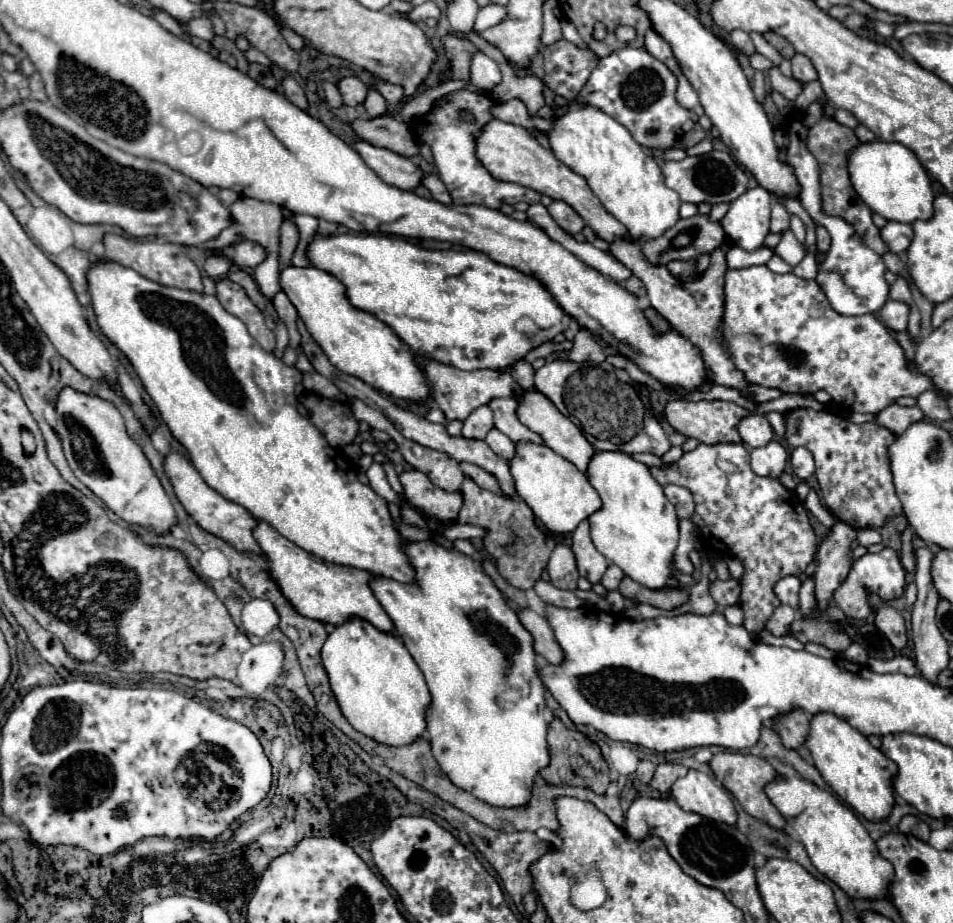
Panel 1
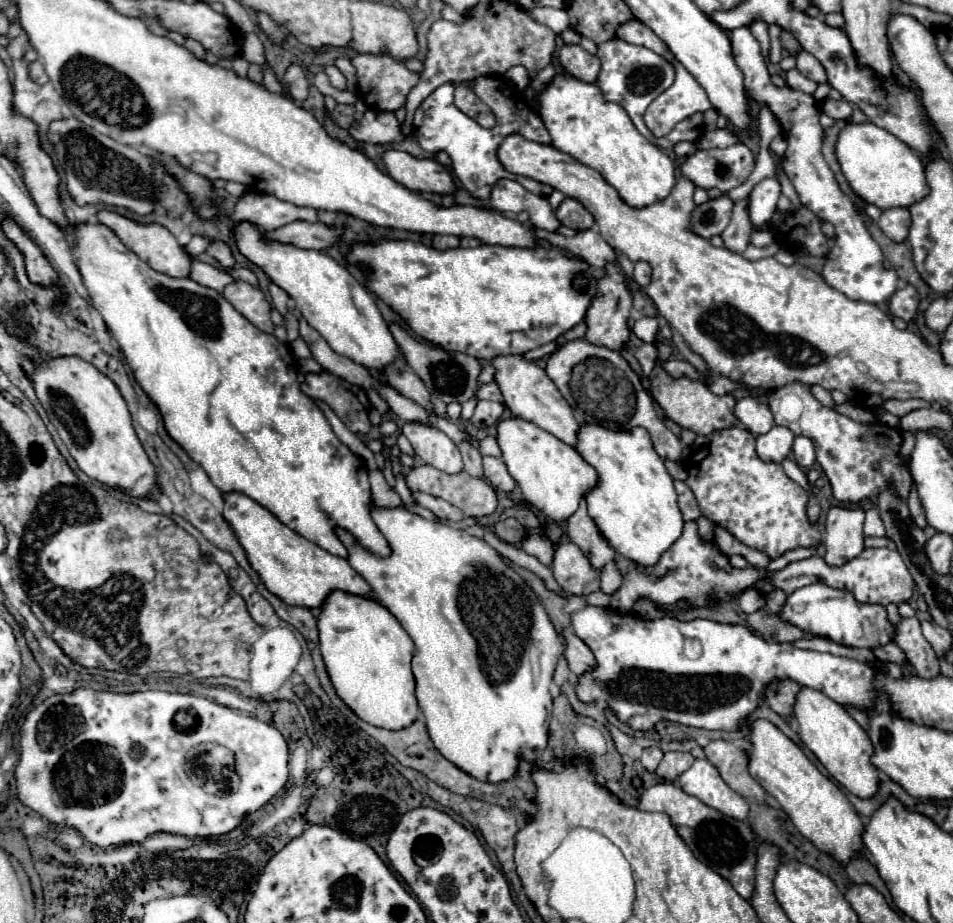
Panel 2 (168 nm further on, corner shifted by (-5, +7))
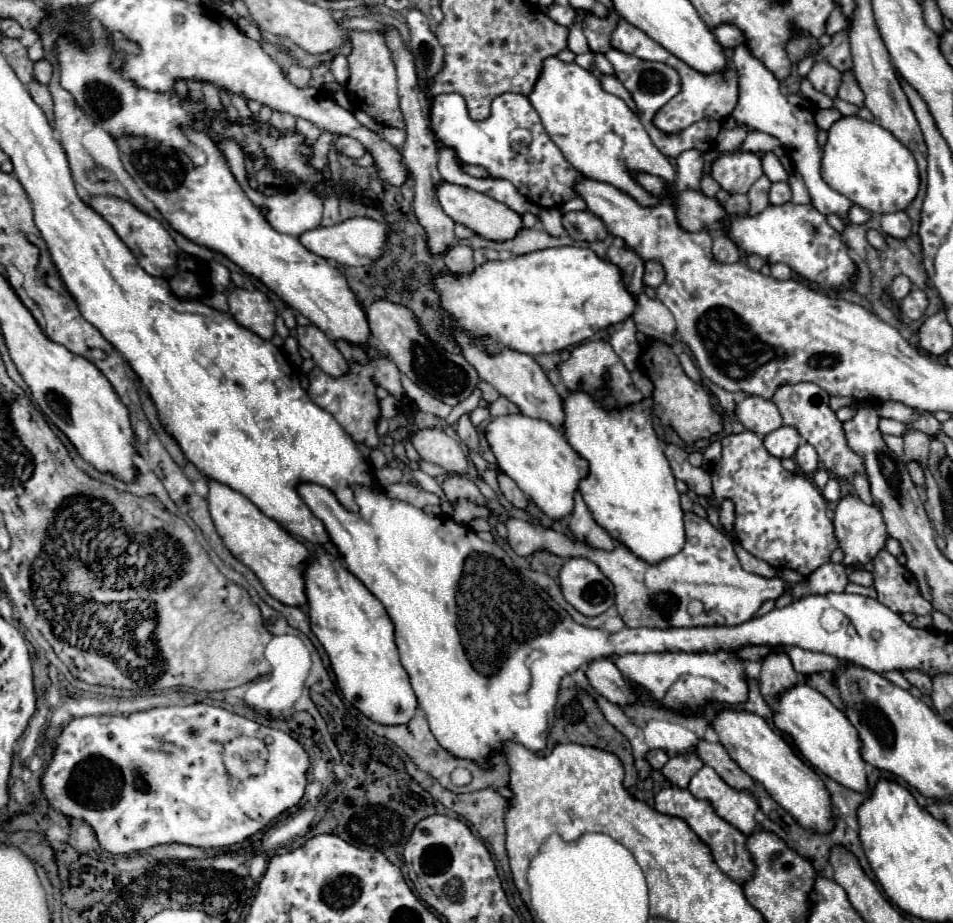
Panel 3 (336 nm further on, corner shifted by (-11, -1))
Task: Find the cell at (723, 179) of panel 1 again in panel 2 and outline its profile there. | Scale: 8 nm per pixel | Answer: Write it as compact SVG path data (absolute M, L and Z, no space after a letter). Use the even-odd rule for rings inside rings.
M745 144L723 150L697 150L681 164L681 172L699 188L719 188L729 192L743 184L755 168L753 152Z

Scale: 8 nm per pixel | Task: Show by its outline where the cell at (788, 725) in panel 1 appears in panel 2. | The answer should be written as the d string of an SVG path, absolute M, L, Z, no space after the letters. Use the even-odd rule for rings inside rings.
M779 680L767 686L765 690L765 700L767 704L783 718L793 718L793 702L799 692L799 684L793 680Z

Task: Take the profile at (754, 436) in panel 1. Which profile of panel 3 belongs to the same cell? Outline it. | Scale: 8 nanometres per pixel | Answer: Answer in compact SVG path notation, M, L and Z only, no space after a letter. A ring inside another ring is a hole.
M745 396L737 404L735 414L741 420L741 424L755 434L767 436L769 432L781 428L781 414L777 406L771 400L759 396Z

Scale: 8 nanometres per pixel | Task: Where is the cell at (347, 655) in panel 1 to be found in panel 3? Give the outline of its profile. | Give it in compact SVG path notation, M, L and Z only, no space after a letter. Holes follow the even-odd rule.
M319 546L313 548L313 552L315 556L305 570L311 630L331 660L341 694L377 724L407 724L415 716L417 698L397 656L393 620L389 620L381 602L339 562L339 558Z

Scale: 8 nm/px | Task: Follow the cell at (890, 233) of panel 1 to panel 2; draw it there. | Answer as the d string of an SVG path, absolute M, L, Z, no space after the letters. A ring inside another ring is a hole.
M889 208L889 210L883 210L877 224L885 232L885 236L889 236L895 242L903 242L909 234L911 216L907 208Z

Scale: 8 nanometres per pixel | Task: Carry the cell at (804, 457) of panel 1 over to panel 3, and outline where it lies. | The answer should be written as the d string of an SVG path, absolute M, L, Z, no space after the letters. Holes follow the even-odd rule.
M803 442L803 444L797 448L797 452L795 452L795 462L797 462L799 470L801 470L803 474L807 474L807 476L815 474L817 468L819 468L819 456L817 456L815 448L813 448L811 444L807 444L807 442Z

